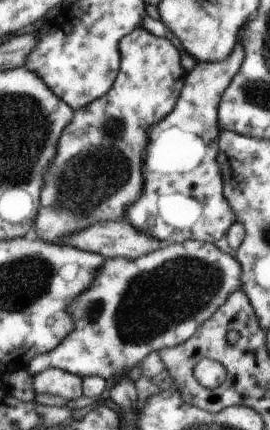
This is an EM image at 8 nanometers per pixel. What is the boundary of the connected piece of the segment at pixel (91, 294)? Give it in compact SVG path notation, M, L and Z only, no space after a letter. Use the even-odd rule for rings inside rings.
M187 240L182 244L165 245L160 250L152 251L151 253L139 256L134 260L126 260L122 257L114 257L113 259L104 259L103 265L93 276L92 284L89 289L81 292L74 300L66 307L68 315L72 318L73 329L68 333L50 352L45 352L41 355L36 355L27 364L26 370L31 377L37 375L46 369L62 369L73 375L79 376L81 379L86 377L97 376L110 382L115 378L126 375L138 362L150 354L152 351L158 352L164 347L175 347L187 338L192 336L192 333L201 326L201 324L210 318L210 315L219 309L233 292L242 291L240 282L241 266L234 258L234 255L220 251L216 246L210 243L200 241Z

